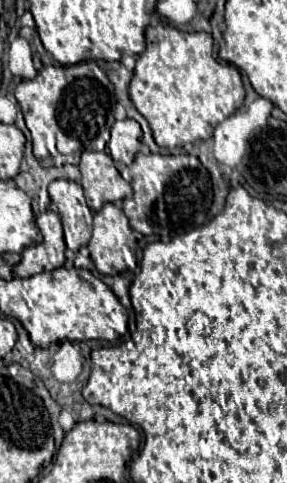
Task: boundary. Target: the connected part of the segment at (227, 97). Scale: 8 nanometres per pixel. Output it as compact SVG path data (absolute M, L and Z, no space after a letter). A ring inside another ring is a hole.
M158 23L146 29L146 51L136 61L130 99L150 123L158 147L174 149L210 139L214 127L244 103L244 87L237 67L212 57L210 33L184 33Z

